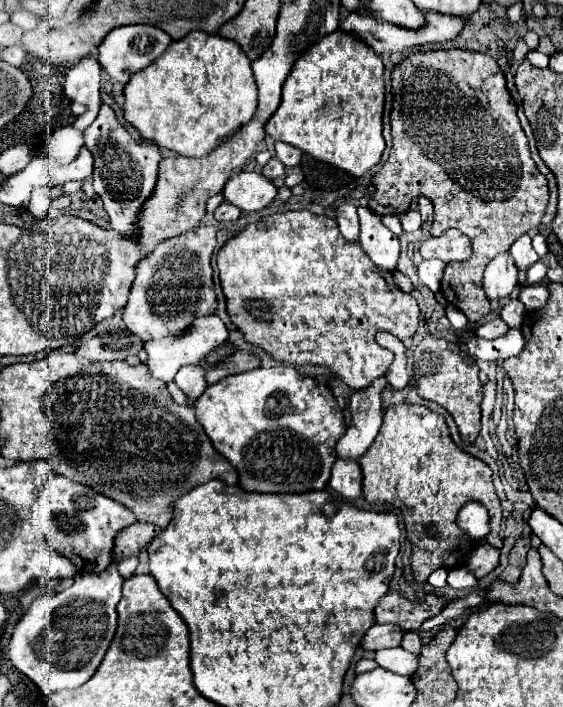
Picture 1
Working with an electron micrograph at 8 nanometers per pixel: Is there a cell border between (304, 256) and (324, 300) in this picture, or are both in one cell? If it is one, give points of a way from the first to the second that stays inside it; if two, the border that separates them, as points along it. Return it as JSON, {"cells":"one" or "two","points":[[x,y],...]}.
{"cells":"one","points":[[313,279],[336,285],[332,301]]}

